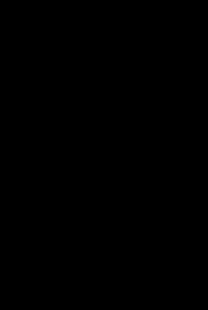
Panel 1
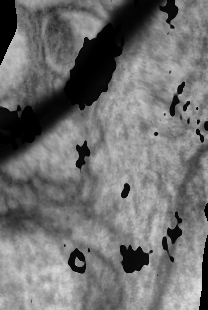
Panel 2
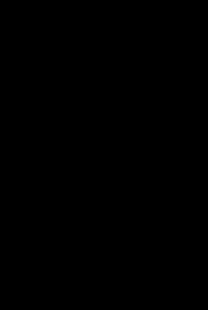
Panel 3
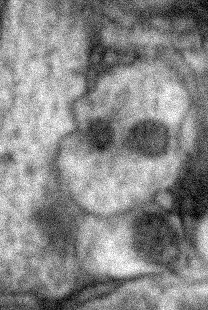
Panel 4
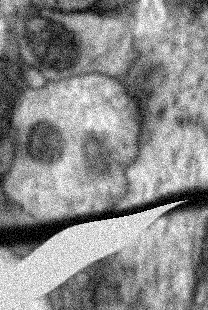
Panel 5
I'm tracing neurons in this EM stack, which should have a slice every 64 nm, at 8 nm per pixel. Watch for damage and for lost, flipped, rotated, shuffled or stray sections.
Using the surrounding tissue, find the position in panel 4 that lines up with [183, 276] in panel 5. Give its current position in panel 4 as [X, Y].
[18, 1]

